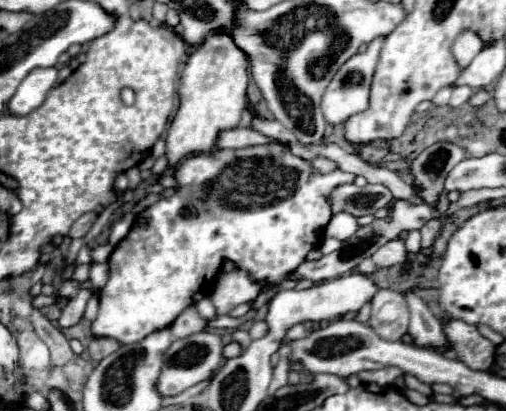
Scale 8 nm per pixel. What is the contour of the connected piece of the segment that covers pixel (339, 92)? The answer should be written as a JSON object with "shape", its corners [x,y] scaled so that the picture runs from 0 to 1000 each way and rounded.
{"shape":[[[753,85],[753,95],[737,95],[725,109],[721,124],[698,134],[690,148],[682,148],[678,163],[654,192],[654,202],[650,202],[650,212],[638,231],[638,246],[634,246],[634,265],[638,265],[638,280],[642,280],[650,304],[674,304],[698,275],[709,275],[709,270],[725,265],[725,255],[729,255],[729,212],[733,212],[733,192],[737,192],[745,144],[749,144],[749,124],[757,114],[757,95],[761,95],[757,85]]]}

